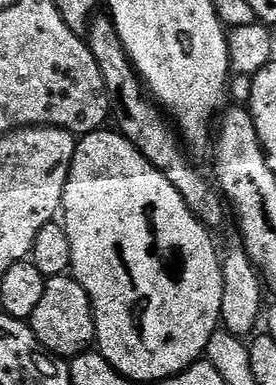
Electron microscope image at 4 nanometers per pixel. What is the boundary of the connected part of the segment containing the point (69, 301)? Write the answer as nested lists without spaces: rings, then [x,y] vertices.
[[[72,275],[51,277],[46,280],[43,299],[29,316],[27,324],[39,339],[42,347],[55,357],[72,359],[81,353],[90,352],[97,339],[93,304],[83,287]]]

